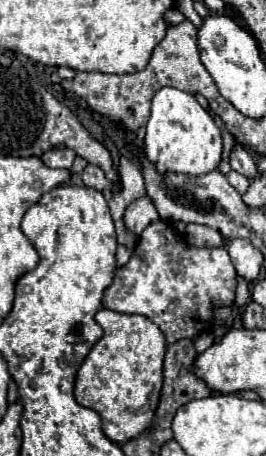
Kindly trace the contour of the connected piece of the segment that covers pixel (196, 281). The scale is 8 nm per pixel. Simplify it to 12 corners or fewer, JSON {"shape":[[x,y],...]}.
{"shape":[[165,221],[139,237],[103,307],[141,313],[167,343],[235,301],[225,247]]}

